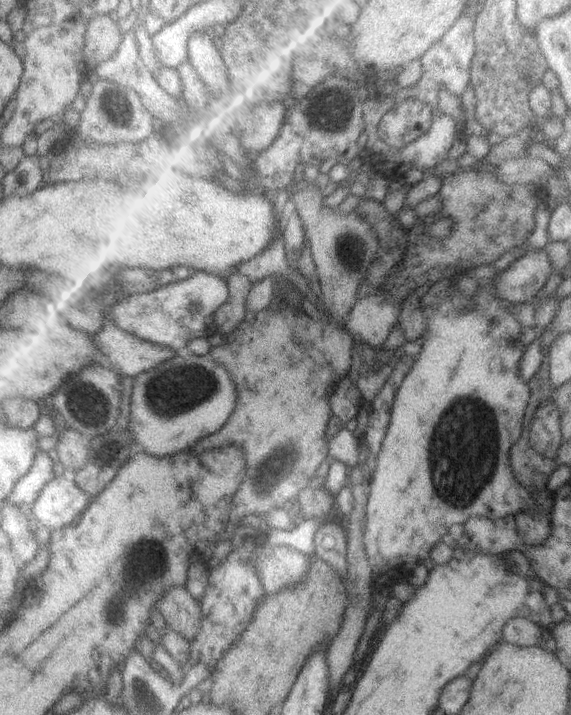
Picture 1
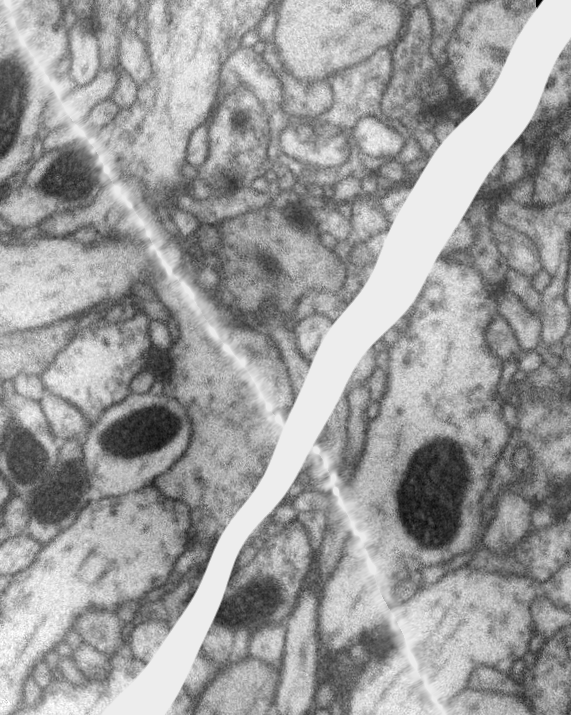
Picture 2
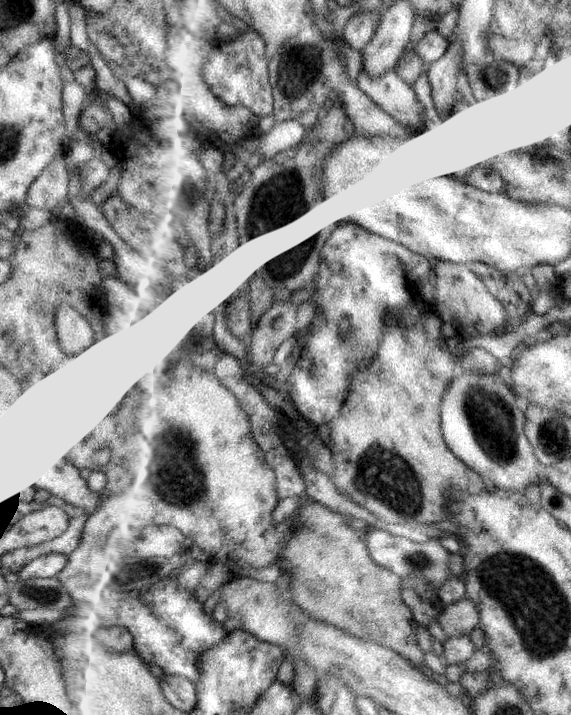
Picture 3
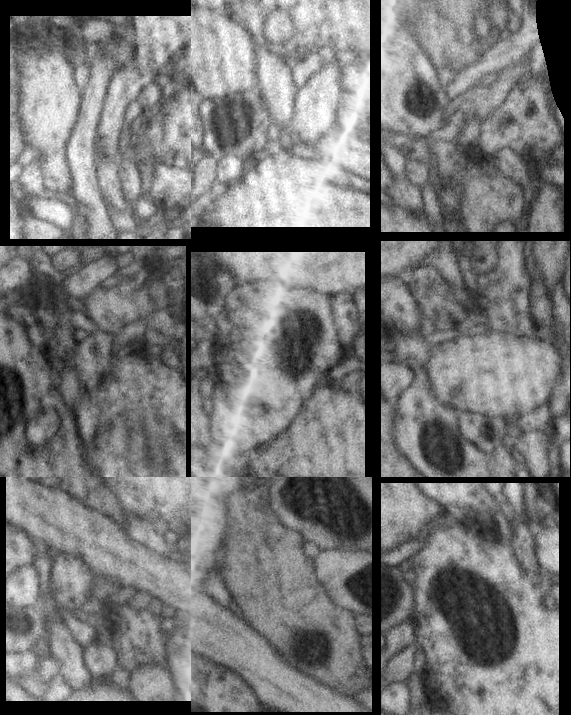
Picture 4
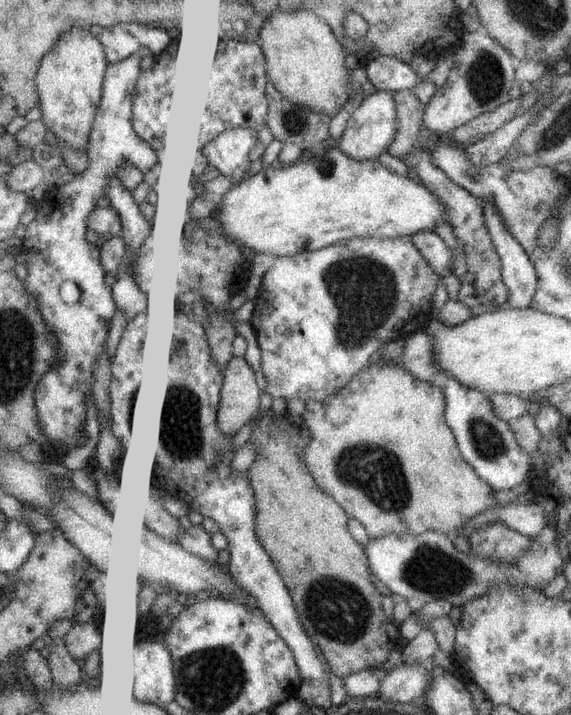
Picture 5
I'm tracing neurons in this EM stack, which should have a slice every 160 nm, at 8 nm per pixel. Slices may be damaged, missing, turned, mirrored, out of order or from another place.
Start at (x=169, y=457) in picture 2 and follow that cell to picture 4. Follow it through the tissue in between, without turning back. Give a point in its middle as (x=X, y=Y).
(x=427, y=432)

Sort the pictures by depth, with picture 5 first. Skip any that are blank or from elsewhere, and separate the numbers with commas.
5, 4, 3, 1, 2

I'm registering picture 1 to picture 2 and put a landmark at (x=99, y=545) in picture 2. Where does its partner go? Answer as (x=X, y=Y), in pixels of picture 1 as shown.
(x=160, y=491)

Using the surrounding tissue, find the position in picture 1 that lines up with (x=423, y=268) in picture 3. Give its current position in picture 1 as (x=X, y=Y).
(x=236, y=291)

